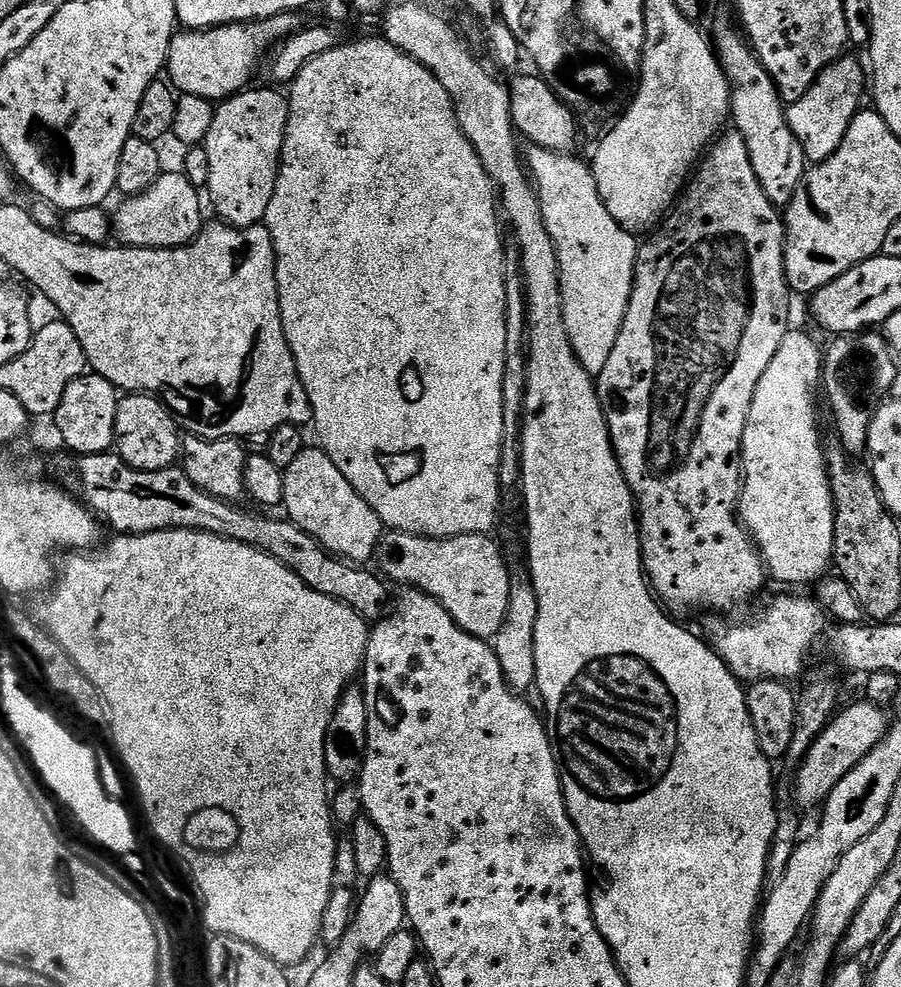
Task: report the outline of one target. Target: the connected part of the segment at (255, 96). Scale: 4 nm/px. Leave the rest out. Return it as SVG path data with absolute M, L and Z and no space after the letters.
M256 87L229 96L217 107L214 126L210 126L210 134L202 145L206 158L210 158L207 195L212 195L212 204L220 215L217 217L233 228L249 228L263 221L266 206L274 198L286 138L287 95L275 87Z

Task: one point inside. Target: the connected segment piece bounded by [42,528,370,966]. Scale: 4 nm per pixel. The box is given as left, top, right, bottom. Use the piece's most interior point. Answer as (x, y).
(224, 669)

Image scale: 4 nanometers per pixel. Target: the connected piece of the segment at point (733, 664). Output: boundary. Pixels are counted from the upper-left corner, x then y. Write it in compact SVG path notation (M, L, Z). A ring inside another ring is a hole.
M776 596L753 620L745 624L727 624L727 619L712 618L708 636L716 653L741 682L778 680L793 682L804 672L804 663L816 644L816 639L830 624L829 617L815 599L804 596Z

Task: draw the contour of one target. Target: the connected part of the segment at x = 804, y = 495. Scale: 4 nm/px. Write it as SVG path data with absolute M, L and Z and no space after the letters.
M790 330L778 346L778 354L766 366L766 374L754 390L754 402L742 434L742 487L738 515L760 550L769 577L780 584L808 584L819 581L834 560L836 507L828 481L825 445L820 445L820 424L816 421L816 396L812 387L822 380L822 348L804 332Z

